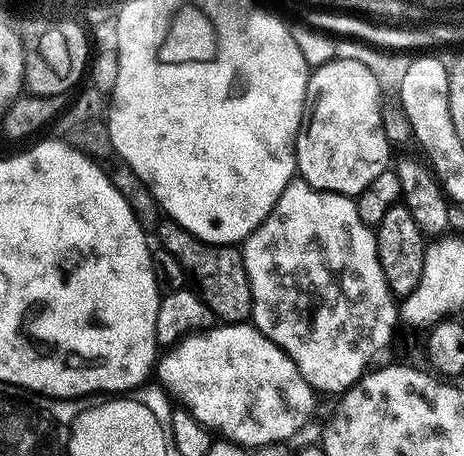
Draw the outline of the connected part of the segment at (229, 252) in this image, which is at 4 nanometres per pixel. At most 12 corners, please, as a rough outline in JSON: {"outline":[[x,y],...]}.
{"outline":[[175,220],[157,229],[216,321],[251,320],[242,251],[198,240]]}

